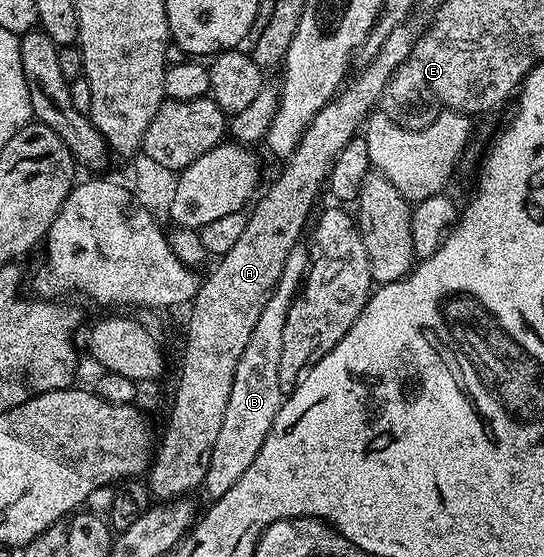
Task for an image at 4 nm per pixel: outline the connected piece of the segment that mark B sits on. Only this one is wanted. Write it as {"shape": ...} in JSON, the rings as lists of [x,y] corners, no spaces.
{"shape":[[[297,245],[290,257],[286,257],[282,277],[270,301],[266,301],[266,309],[262,309],[254,325],[254,333],[250,333],[250,341],[246,341],[246,349],[238,360],[238,369],[234,369],[234,385],[230,388],[230,402],[226,404],[222,433],[218,433],[218,441],[214,441],[210,469],[206,469],[202,484],[202,491],[209,495],[209,500],[220,499],[226,489],[238,485],[238,477],[250,469],[254,457],[258,457],[258,449],[262,449],[262,441],[266,441],[266,433],[270,433],[270,425],[274,425],[274,417],[278,417],[278,409],[286,398],[278,381],[278,361],[282,361],[282,329],[286,329],[290,305],[303,284],[307,270],[308,248]]]}

